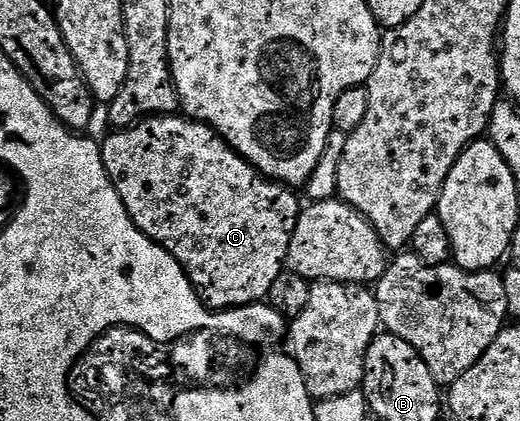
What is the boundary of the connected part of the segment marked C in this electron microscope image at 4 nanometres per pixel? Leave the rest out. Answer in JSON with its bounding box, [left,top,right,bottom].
[100,115,302,311]

